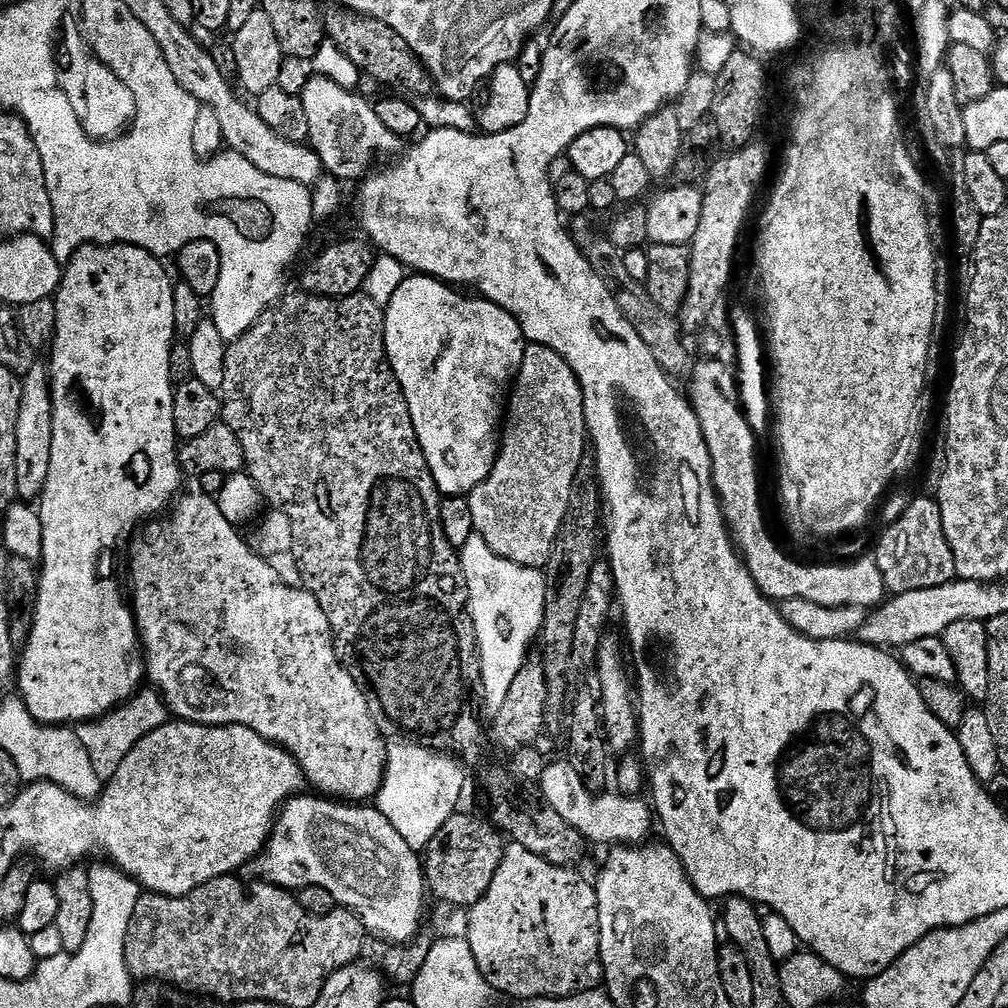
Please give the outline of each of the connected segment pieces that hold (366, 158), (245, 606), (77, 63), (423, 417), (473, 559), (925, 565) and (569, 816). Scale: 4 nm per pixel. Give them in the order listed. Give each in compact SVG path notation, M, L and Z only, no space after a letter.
M313 75L310 78L299 95L306 113L307 143L318 154L321 169L327 175L341 182L359 181L373 167L374 154L392 158L403 151L403 137L382 125L375 105L367 97L338 86L326 76Z
M199 490L193 496L181 495L174 507L167 513L168 520L148 522L133 535L128 556L132 561L128 568L132 571L132 592L130 588L130 607L136 617L136 630L140 633L140 643L146 661L146 676L162 693L168 711L176 720L189 720L191 724L237 724L254 730L263 740L269 740L280 748L285 748L304 771L304 779L312 784L317 793L344 802L368 802L380 790L384 781L384 771L388 765L388 744L385 733L380 731L372 717L370 706L354 678L336 657L336 646L332 638L332 627L328 616L315 598L304 591L303 587L293 586L265 557L257 556L247 539L239 536L237 525L231 524L222 516L217 501L205 496Z
M74 50L74 54L66 57L60 86L74 114L79 118L84 132L97 142L107 142L121 137L123 130L130 127L135 118L131 96L115 80L111 67L97 60L93 51Z
M412 274L398 286L398 290L394 291L394 296L384 308L384 350L392 366L392 372L398 378L400 388L404 391L404 397L410 406L410 418L414 422L416 437L424 452L430 474L436 483L436 489L444 496L468 496L490 474L500 451L501 441L498 439L498 429L502 424L506 397L509 395L517 372L520 371L526 347L524 331L520 329L518 321L505 308L499 308L494 302L483 298L471 300L470 297L459 296L456 292L459 291L455 287L445 284L442 280L437 280L435 276Z
M478 535L472 536L470 542L466 542L466 546L459 549L460 567L464 570L464 585L468 587L468 613L472 615L472 625L476 631L476 646L480 653L480 683L482 685L482 700L489 704L489 709L495 710L498 706L502 706L502 702L506 702L506 694L510 691L510 685L514 682L514 678L518 678L518 670L522 670L522 666L529 659L528 647L537 641L544 626L544 607L546 606L546 586L548 585L545 573L538 568L527 568L521 564L510 562L506 558L502 558L498 554L494 554L494 550L490 550L490 546L486 546L486 542Z
M923 496L916 498L900 518L889 526L874 553L876 565L882 571L885 589L891 595L933 589L957 577L954 554L942 526L939 501Z
M553 759L548 763L538 781L538 792L545 804L558 810L558 814L566 818L574 830L584 835L585 841L592 843L593 840L596 844L607 846L639 846L651 837L648 835L652 832L652 824L654 828L654 812L647 803L644 805L640 798L615 791L612 793L612 790L603 794L591 792L567 759Z

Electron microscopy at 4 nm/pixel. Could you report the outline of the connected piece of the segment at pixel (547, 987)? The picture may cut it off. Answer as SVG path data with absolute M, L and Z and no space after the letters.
M515 842L509 843L504 850L504 857L498 866L498 874L494 874L494 882L490 882L490 890L478 903L473 904L468 916L468 933L466 939L474 954L474 962L478 962L478 970L485 976L497 993L505 992L508 996L517 996L521 1002L539 1000L546 996L574 996L577 992L590 992L601 987L604 979L604 967L600 957L600 923L598 922L598 898L593 881L583 880L572 866L561 866L551 859L534 854Z

